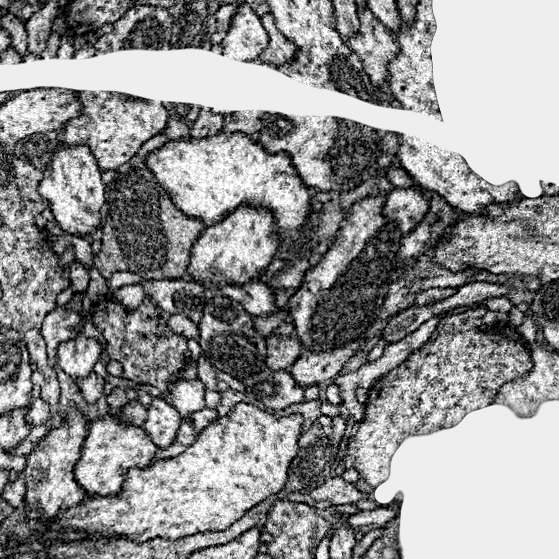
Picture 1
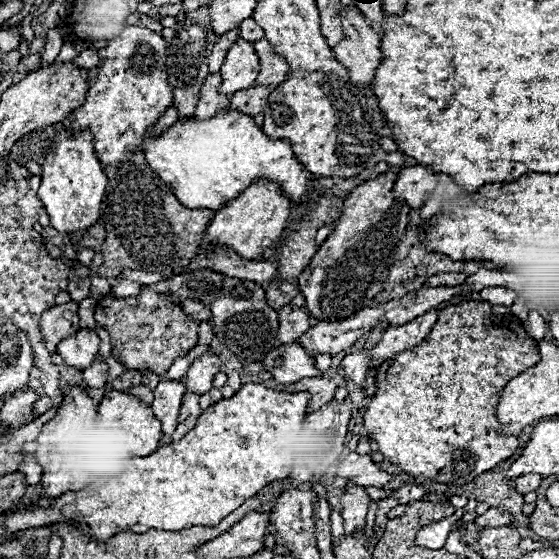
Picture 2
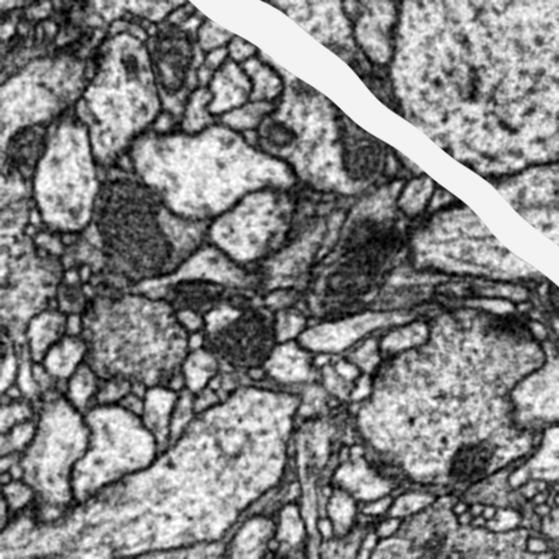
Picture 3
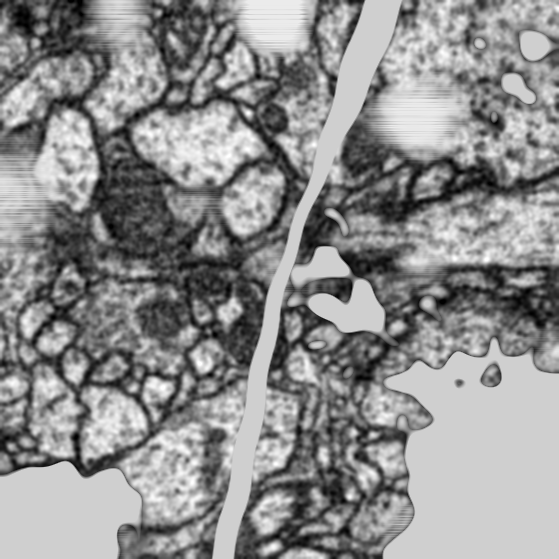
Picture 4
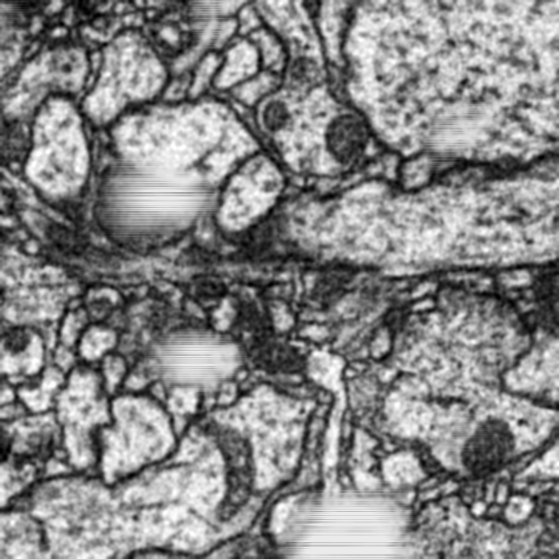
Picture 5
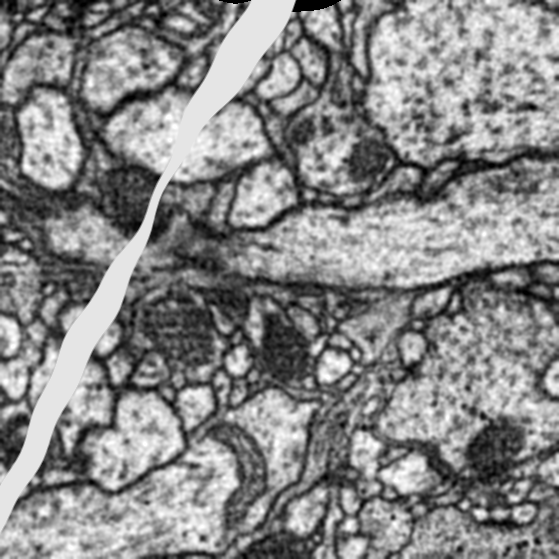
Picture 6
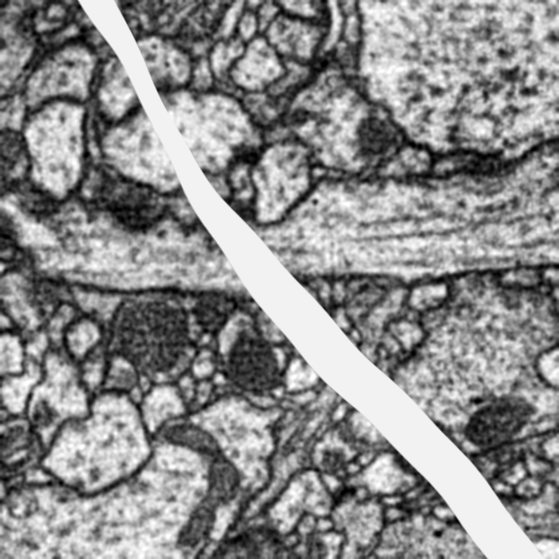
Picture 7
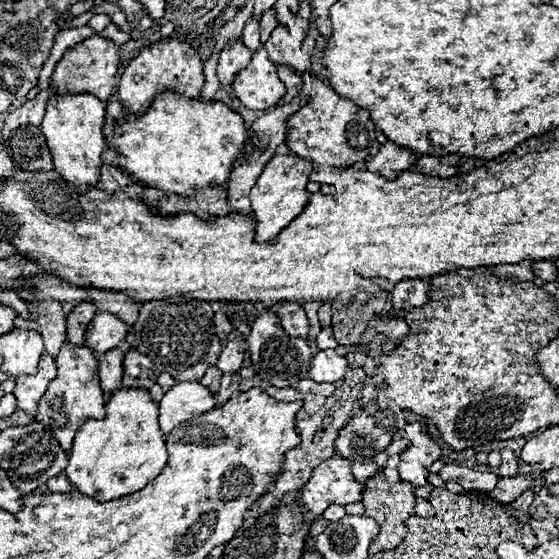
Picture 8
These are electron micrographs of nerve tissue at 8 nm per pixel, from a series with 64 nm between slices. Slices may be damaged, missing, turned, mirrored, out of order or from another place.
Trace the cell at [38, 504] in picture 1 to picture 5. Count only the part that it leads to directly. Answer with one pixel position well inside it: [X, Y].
[83, 407]

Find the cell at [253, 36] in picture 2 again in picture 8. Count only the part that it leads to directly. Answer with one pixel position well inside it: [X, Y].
[269, 22]

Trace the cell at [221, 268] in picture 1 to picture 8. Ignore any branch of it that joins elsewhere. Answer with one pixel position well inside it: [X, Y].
[280, 194]

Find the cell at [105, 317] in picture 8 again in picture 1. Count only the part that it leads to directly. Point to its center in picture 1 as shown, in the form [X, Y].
[80, 359]

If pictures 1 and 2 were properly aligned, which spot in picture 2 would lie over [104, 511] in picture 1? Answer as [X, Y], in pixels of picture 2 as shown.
[111, 493]

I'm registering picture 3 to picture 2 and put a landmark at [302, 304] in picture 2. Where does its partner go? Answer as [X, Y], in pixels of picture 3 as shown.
[299, 308]

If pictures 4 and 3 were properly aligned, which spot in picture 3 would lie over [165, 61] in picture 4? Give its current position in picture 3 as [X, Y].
[157, 78]

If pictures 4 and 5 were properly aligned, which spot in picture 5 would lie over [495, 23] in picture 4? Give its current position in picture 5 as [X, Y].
[474, 26]

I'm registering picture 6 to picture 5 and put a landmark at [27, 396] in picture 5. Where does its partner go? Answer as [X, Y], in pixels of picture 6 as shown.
[3, 381]

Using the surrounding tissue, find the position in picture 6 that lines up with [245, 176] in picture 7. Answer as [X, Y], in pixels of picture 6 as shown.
[233, 179]

